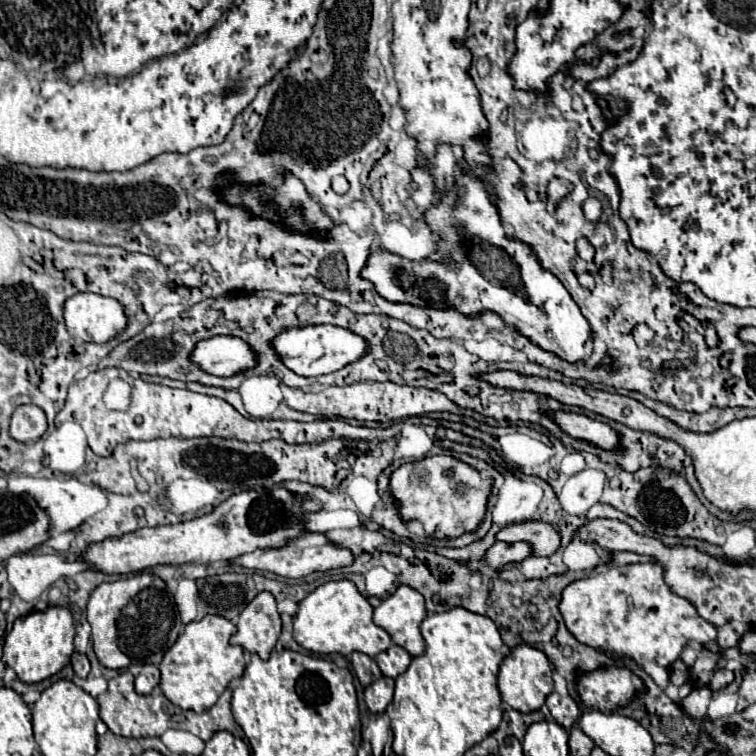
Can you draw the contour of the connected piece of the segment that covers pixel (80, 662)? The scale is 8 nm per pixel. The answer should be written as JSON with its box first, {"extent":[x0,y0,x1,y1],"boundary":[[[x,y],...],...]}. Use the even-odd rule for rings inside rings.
{"extent":[70,653,91,677],"boundary":[[[73,653],[70,659],[70,664],[73,668],[75,675],[80,675],[80,677],[86,677],[90,673],[91,665],[86,655],[79,655]],[[84,669],[84,671],[82,671]]]}

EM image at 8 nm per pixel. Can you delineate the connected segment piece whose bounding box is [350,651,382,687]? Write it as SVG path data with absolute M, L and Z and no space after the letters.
M356 651L356 653L352 653L350 661L352 661L352 667L354 667L354 673L356 673L358 681L364 687L370 685L372 681L376 681L378 677L382 677L382 673L380 673L380 669L378 669L378 665L376 665L376 661L372 657Z

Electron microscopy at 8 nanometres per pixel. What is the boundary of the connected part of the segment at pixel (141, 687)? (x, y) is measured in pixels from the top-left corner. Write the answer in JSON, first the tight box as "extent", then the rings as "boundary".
{"extent":[134,665,160,695],"boundary":[[[144,665],[142,671],[140,671],[140,675],[134,681],[136,693],[140,693],[140,695],[152,693],[154,687],[158,685],[158,677],[160,677],[160,671],[158,671],[156,665]]]}

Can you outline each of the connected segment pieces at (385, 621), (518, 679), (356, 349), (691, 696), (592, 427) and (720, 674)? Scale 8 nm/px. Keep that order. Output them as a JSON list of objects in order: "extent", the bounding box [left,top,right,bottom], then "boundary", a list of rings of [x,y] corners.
[{"extent":[374,585,424,657],"boundary":[[[400,585],[380,603],[378,609],[374,609],[374,623],[380,625],[394,643],[402,645],[412,657],[424,653],[424,639],[420,635],[420,623],[424,617],[424,597],[408,585]]]},{"extent":[498,643,554,713],"boundary":[[[526,643],[514,647],[510,651],[508,657],[504,657],[502,665],[500,665],[500,675],[498,675],[498,689],[502,699],[516,711],[522,713],[530,713],[536,711],[544,705],[546,697],[552,693],[554,689],[554,681],[552,681],[552,665],[546,657],[546,653],[542,653],[536,647],[530,647]]]},{"extent":[270,325,368,377],"boundary":[[[336,325],[290,327],[290,329],[284,329],[282,333],[278,333],[270,341],[270,347],[280,357],[284,367],[288,367],[290,371],[294,371],[296,375],[302,375],[302,377],[318,377],[318,375],[334,373],[334,371],[346,367],[348,363],[356,361],[358,357],[362,357],[368,349],[368,345],[362,337],[358,337],[356,333],[352,333],[344,327],[336,327]]]},{"extent":[680,687,712,719],"boundary":[[[696,687],[682,699],[680,709],[686,715],[696,715],[698,719],[702,719],[706,715],[706,707],[710,703],[710,697],[712,697],[712,691],[708,687]]]},{"extent":[558,413,618,449],"boundary":[[[558,413],[558,425],[562,425],[570,437],[590,441],[602,449],[618,447],[618,435],[612,431],[612,427],[600,421],[592,421],[586,415]]]},{"extent":[708,669,734,691],"boundary":[[[716,669],[712,679],[710,679],[710,683],[708,683],[708,687],[712,691],[718,691],[718,689],[726,687],[728,683],[732,683],[732,679],[734,679],[734,673],[730,669]]]}]

